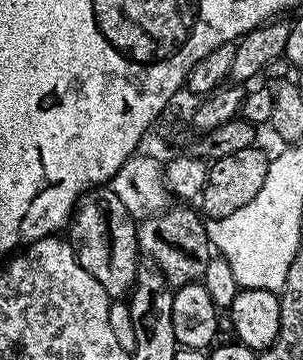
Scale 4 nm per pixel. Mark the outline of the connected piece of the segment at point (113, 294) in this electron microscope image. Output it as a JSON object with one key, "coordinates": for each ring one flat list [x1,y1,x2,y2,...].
{"coordinates":[[93,187,78,198,67,227,67,241,80,267,95,277,111,300,128,295,139,265,136,221,126,212,112,187]]}

